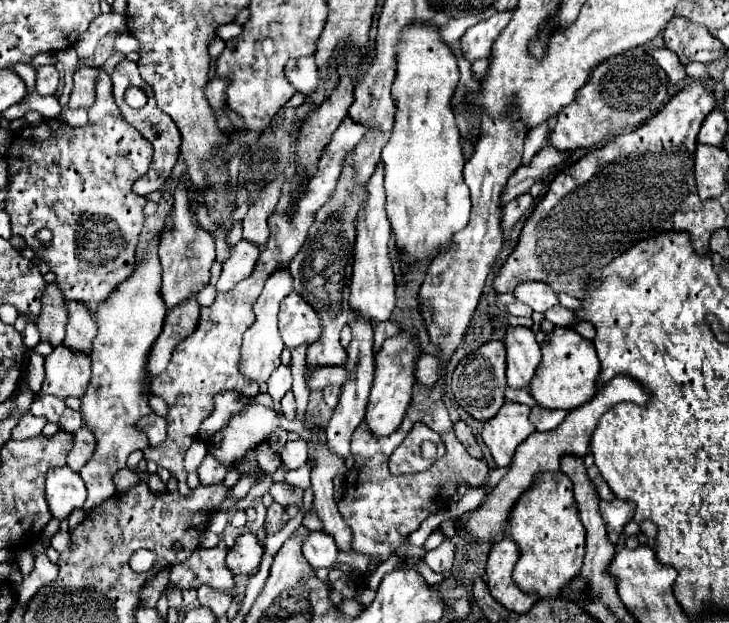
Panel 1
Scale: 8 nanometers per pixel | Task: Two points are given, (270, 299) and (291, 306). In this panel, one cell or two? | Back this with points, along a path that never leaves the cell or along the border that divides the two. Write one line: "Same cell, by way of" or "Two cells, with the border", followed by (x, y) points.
Two cells, with the border (285, 348), (284, 341), (280, 337), (278, 313), (282, 299), (293, 292)

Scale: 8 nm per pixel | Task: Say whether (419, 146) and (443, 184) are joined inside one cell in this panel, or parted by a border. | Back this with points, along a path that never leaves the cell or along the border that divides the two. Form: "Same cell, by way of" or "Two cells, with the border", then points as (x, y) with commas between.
Same cell, by way of (430, 165)

